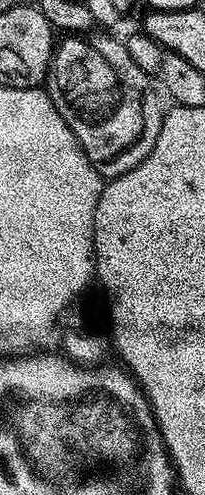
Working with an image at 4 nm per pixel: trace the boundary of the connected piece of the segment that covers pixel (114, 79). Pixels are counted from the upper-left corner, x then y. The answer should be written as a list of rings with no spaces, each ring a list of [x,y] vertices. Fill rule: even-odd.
[[[67,34],[56,43],[45,91],[57,114],[61,114],[69,130],[73,130],[91,165],[100,176],[114,178],[133,170],[133,166],[140,164],[149,150],[153,150],[165,108],[159,105],[160,93],[152,77],[147,76],[125,50],[116,54],[114,68],[97,45],[83,39],[87,38]]]

